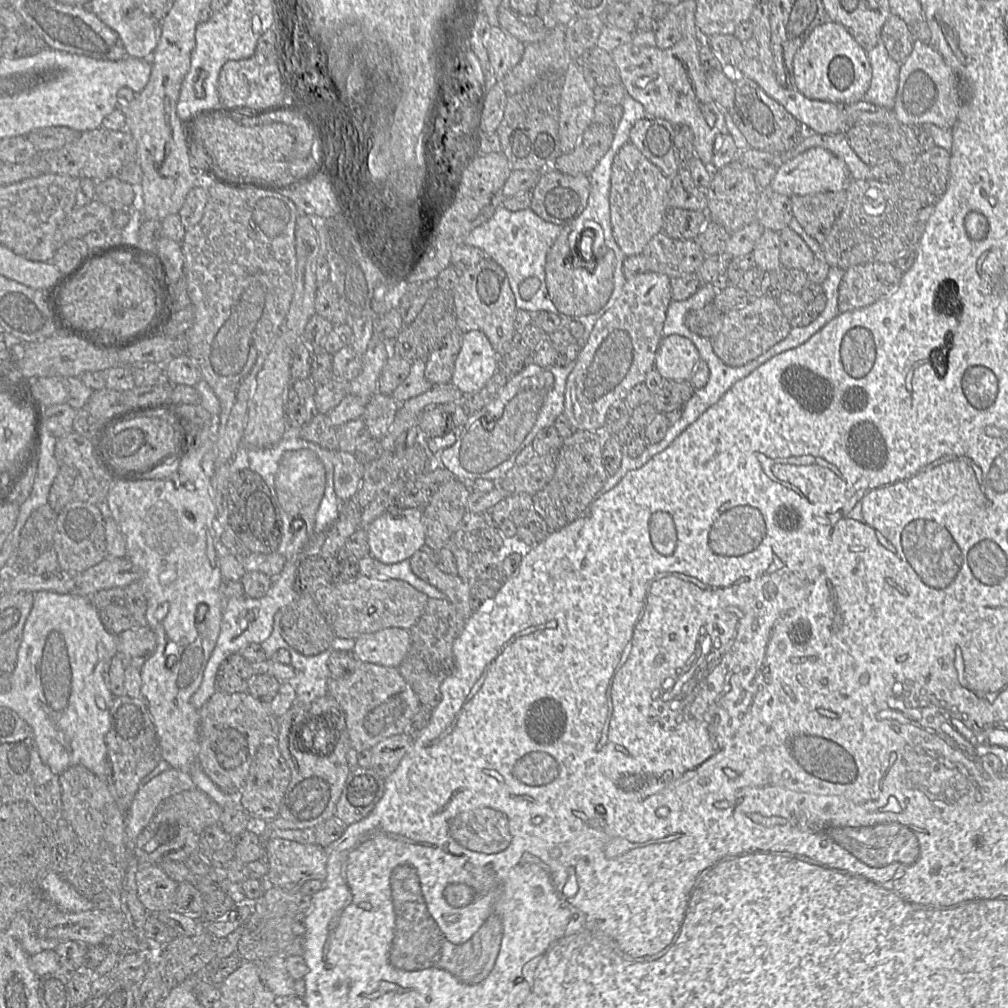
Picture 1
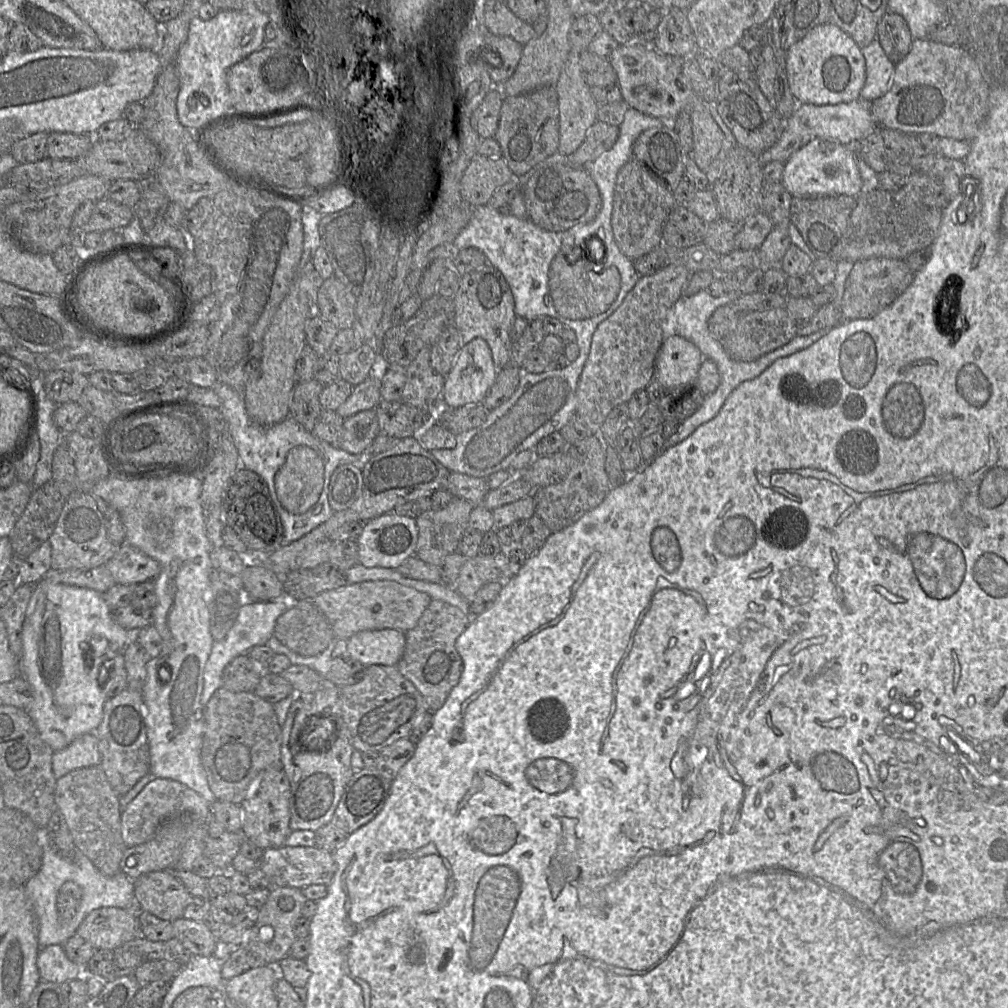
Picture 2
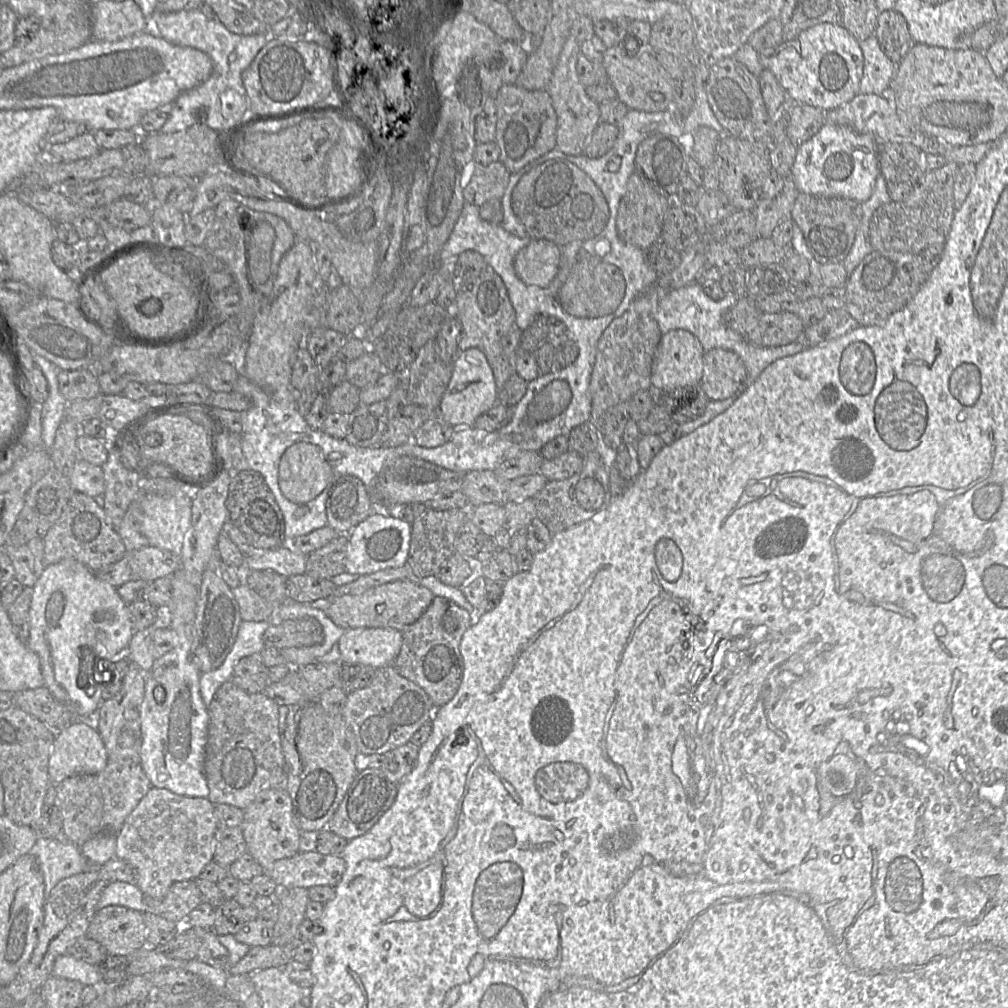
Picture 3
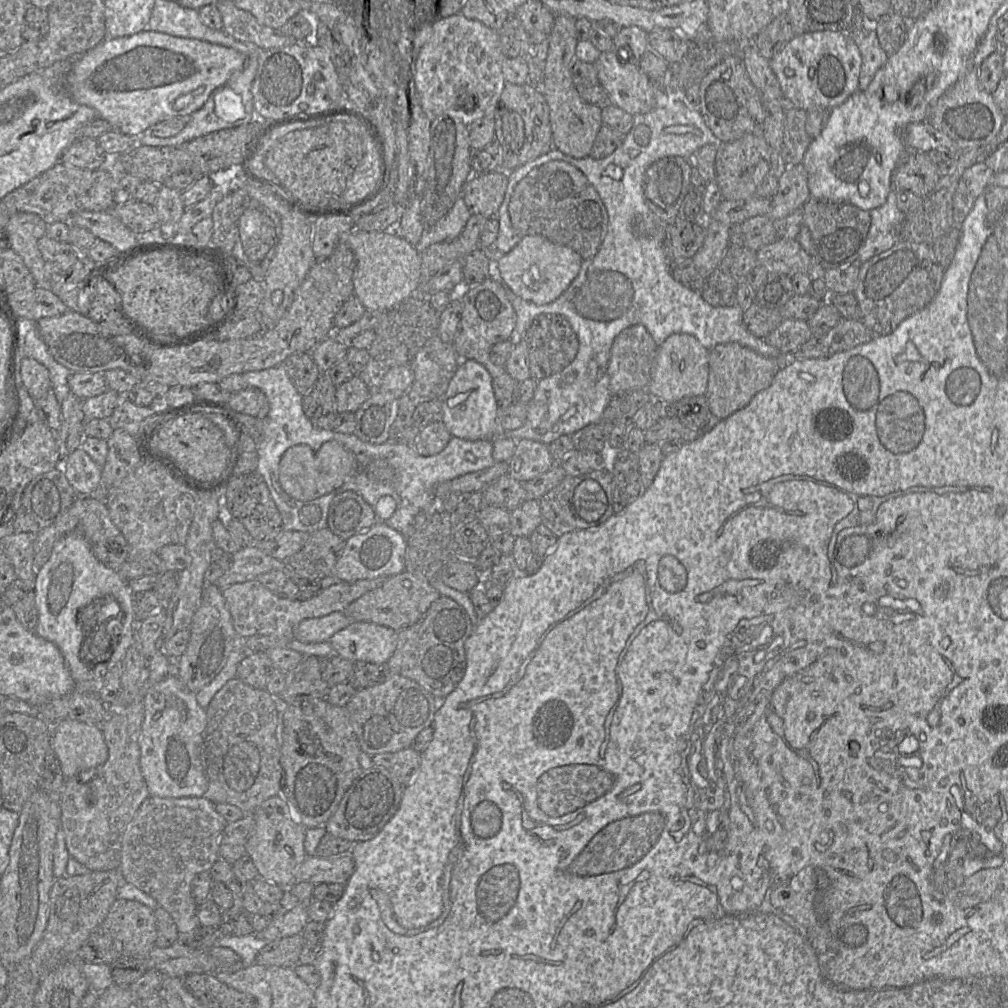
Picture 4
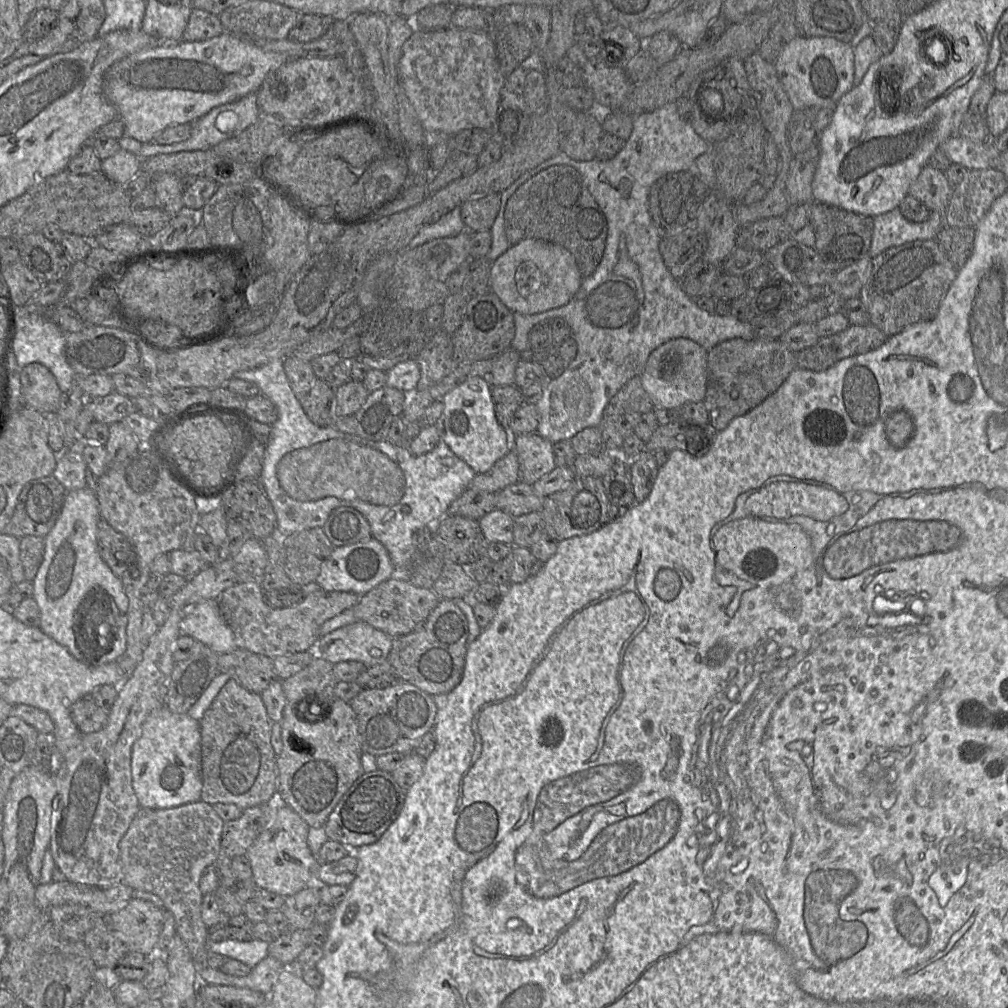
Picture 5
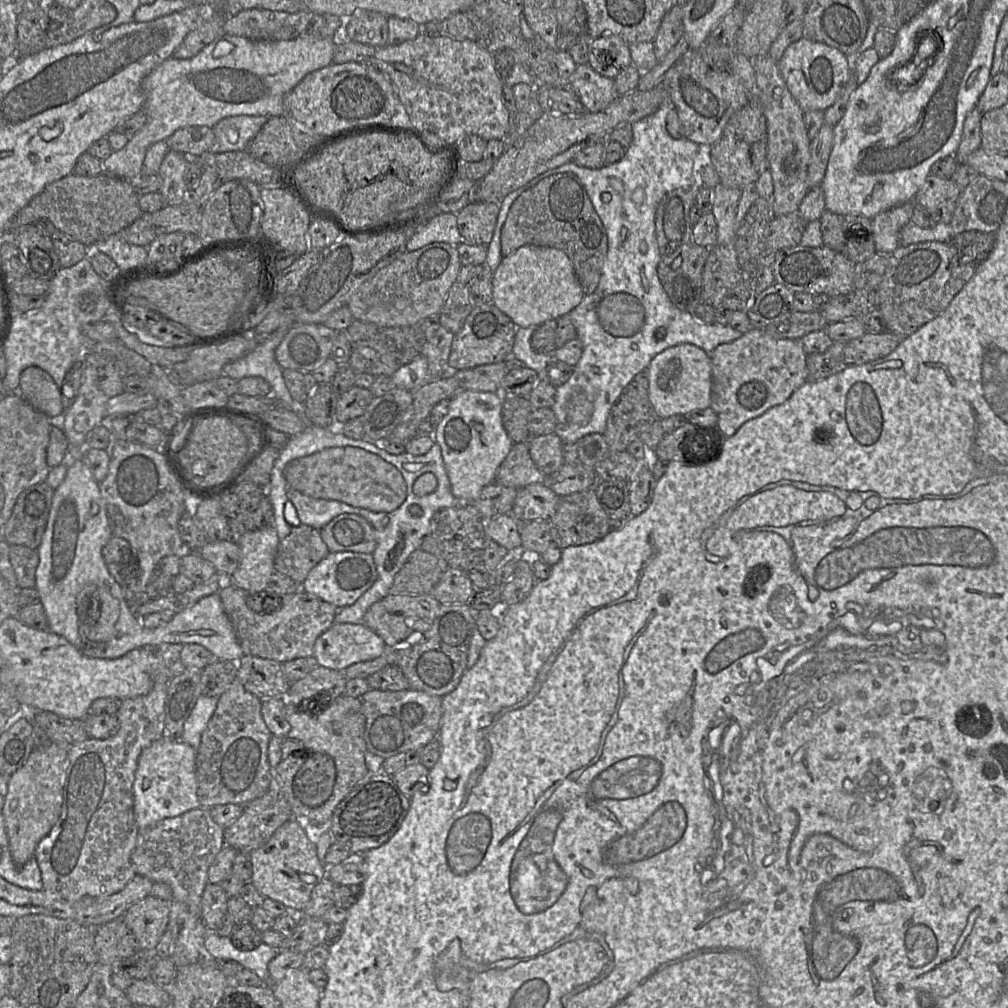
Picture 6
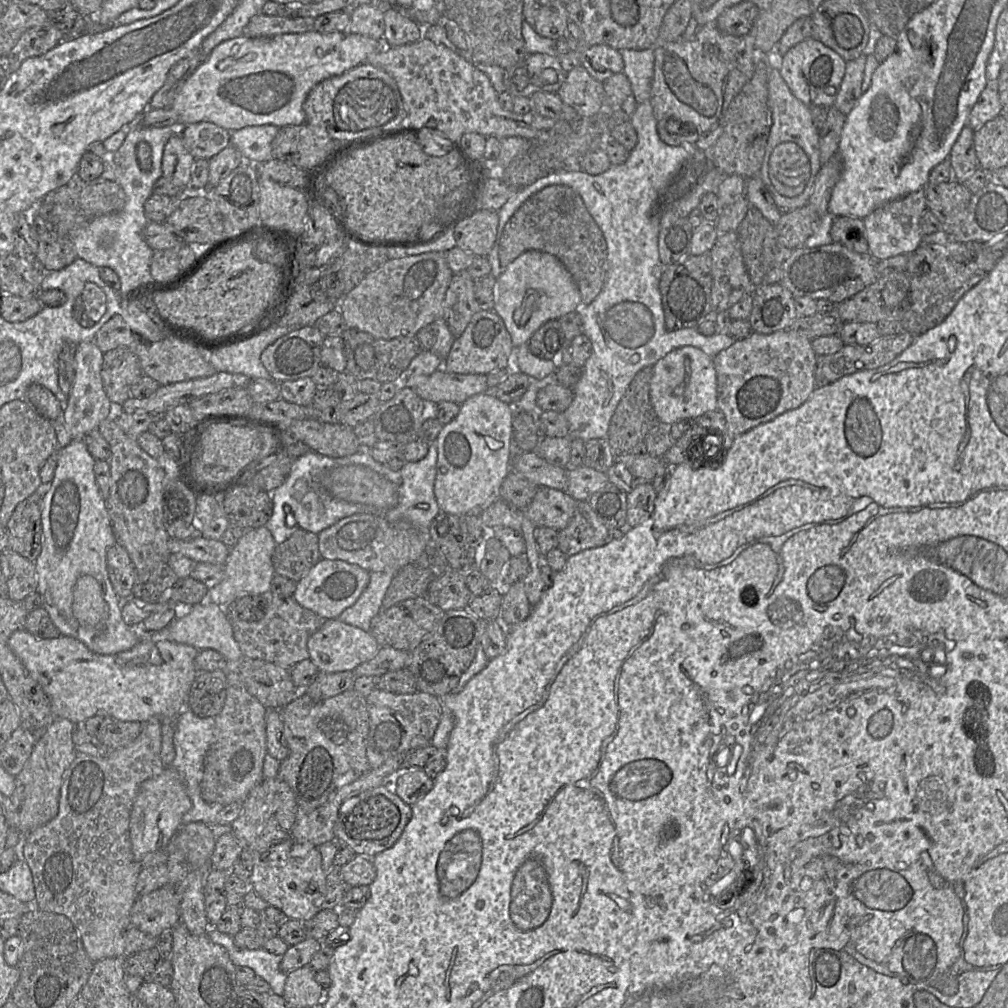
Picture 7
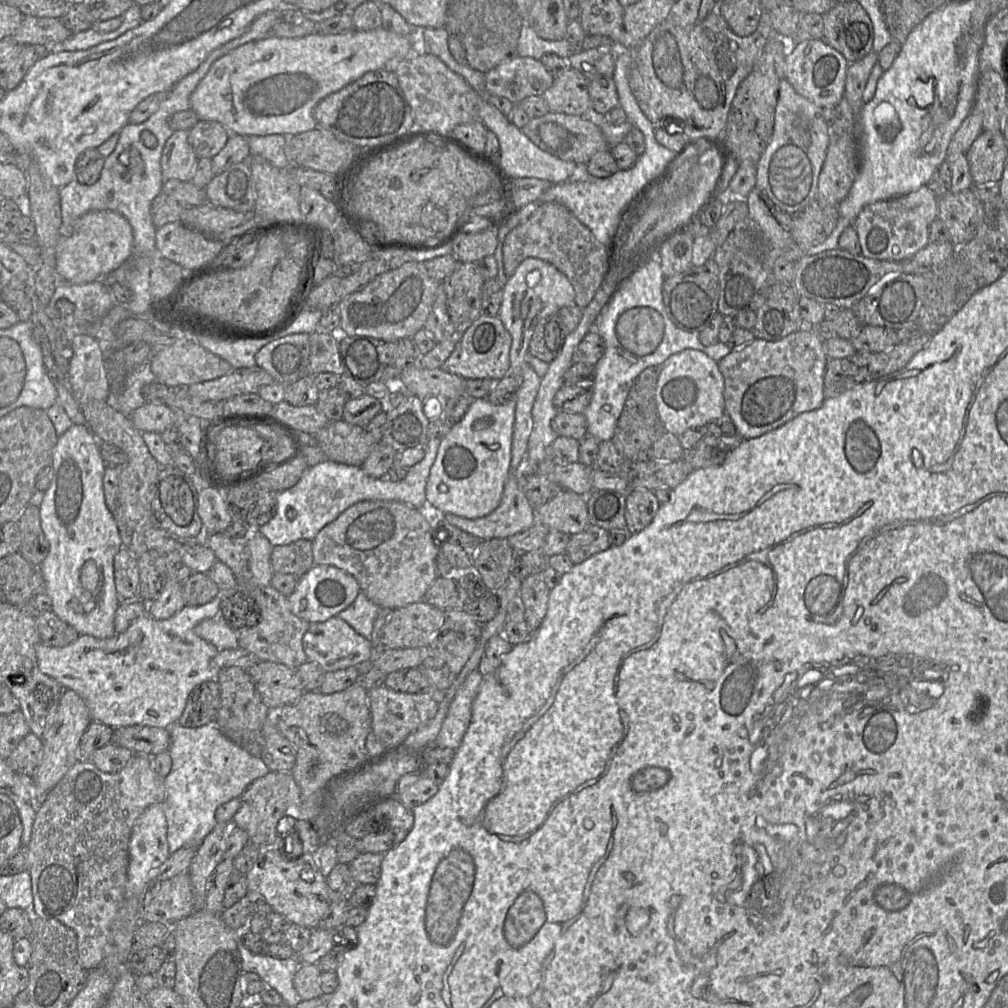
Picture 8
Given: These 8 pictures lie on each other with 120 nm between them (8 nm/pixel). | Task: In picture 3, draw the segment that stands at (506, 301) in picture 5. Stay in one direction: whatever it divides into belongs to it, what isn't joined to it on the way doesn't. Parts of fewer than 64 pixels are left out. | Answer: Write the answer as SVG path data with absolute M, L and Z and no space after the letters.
M531 239L514 257L517 276L526 285L546 288L556 276L561 247L546 239Z

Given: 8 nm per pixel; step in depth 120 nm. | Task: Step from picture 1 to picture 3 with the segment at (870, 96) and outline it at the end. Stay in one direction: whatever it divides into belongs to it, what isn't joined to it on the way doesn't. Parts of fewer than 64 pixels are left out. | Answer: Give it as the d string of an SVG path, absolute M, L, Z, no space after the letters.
M875 34L860 41L863 54L863 74L859 94L875 94L885 97L886 89L895 75L897 63L891 61L881 50Z

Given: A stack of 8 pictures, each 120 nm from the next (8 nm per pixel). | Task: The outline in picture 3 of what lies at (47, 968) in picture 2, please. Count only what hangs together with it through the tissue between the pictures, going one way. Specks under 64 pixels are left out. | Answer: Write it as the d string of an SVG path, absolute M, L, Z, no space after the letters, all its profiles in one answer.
M68 953L55 960L51 975L78 981L83 986L100 986L102 984L101 975L96 965L77 960Z

